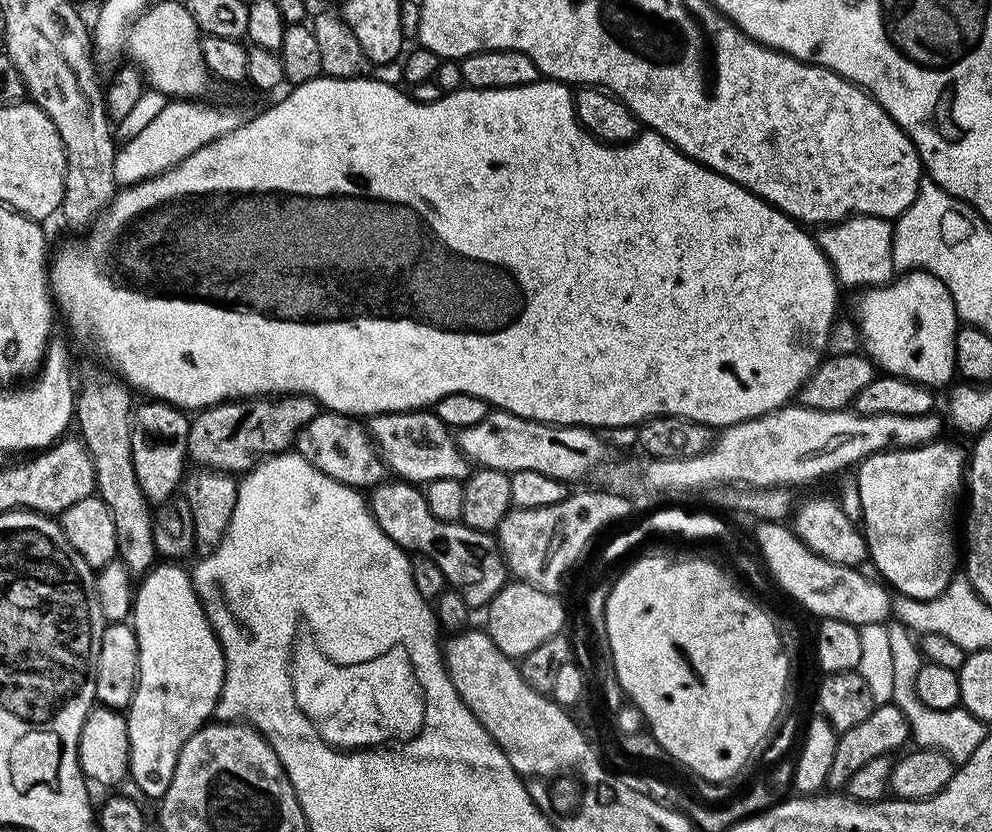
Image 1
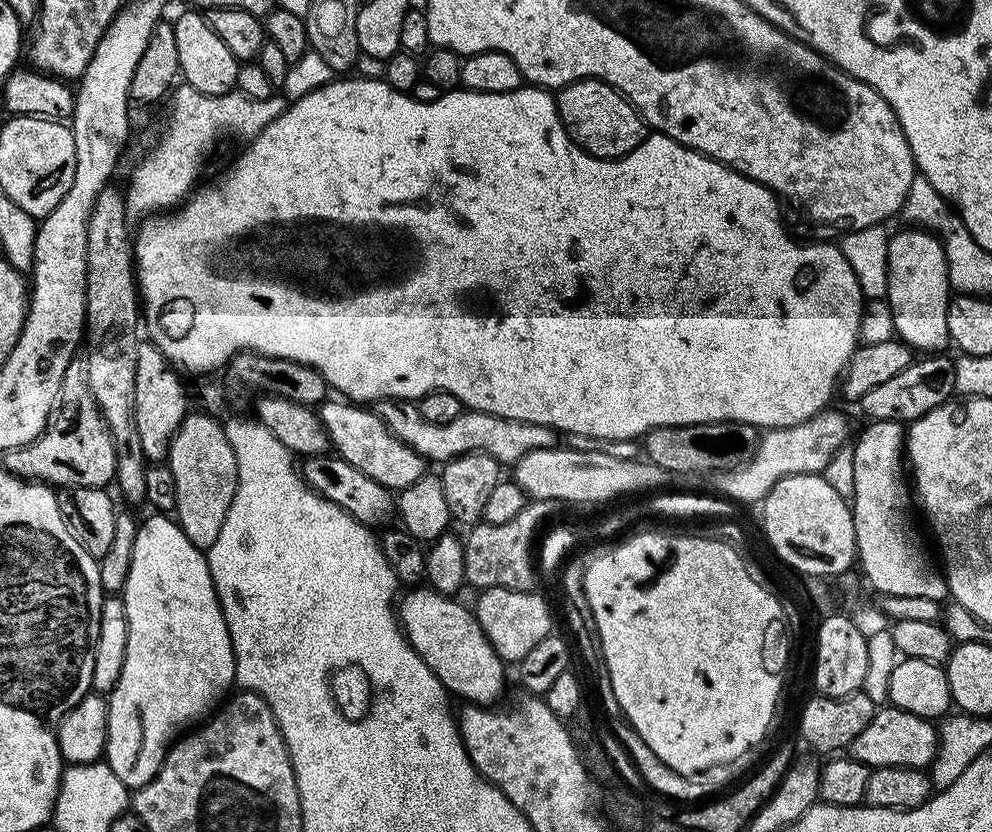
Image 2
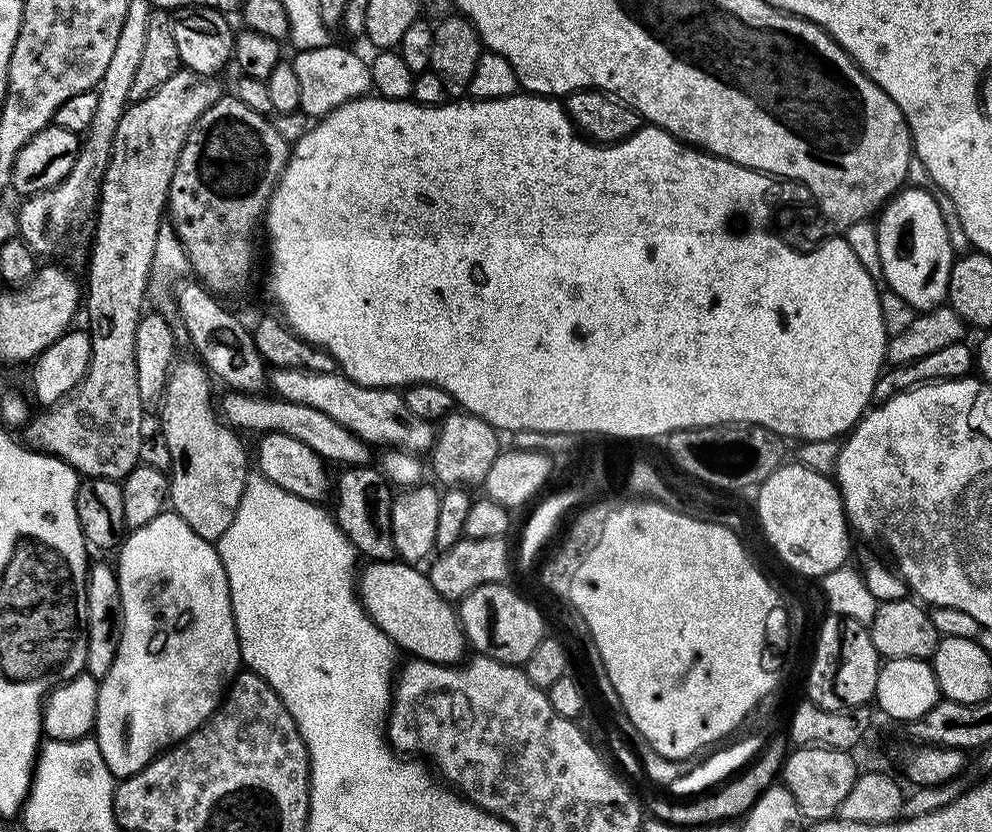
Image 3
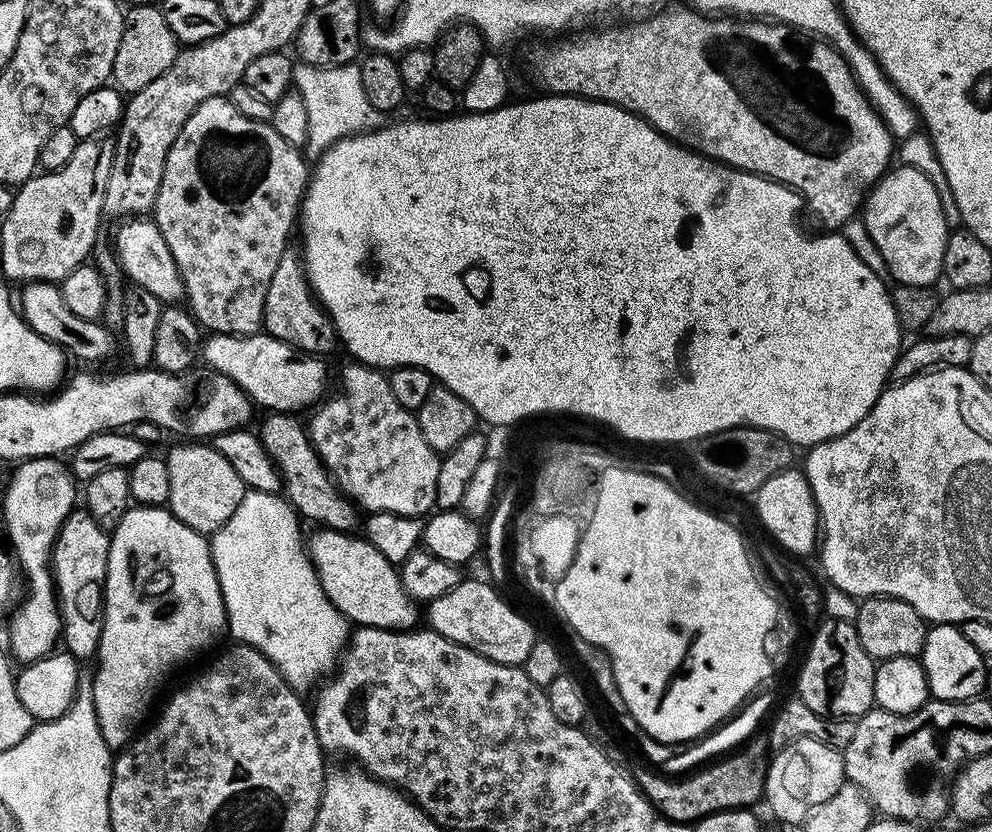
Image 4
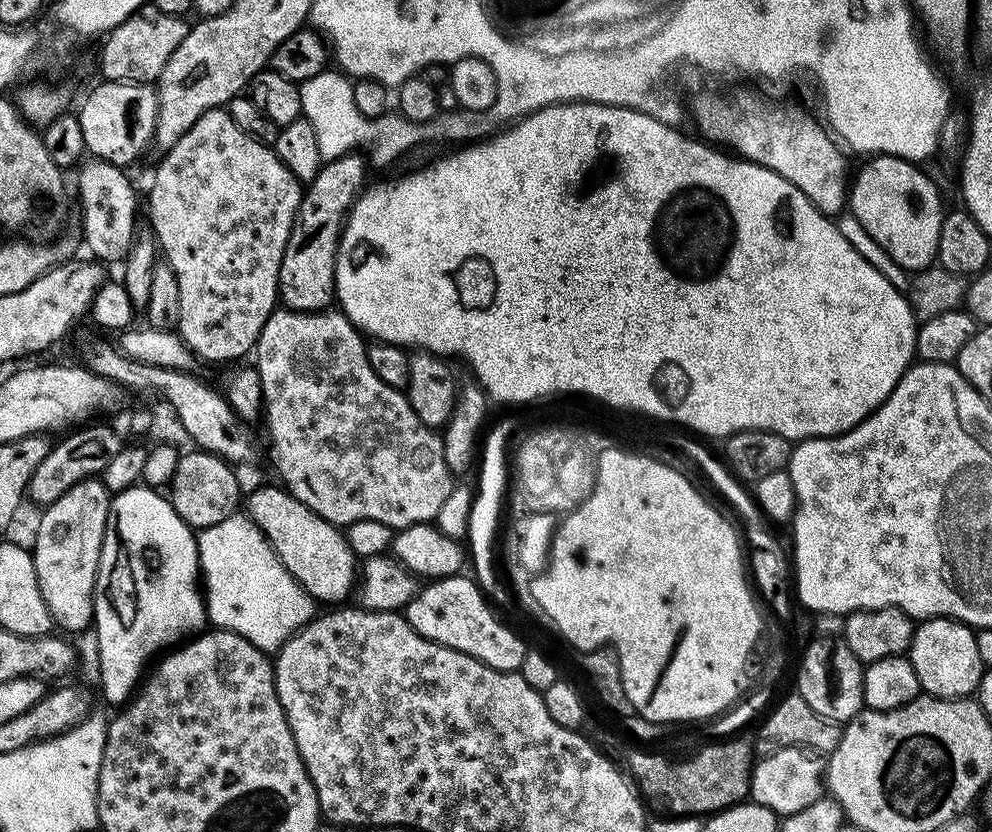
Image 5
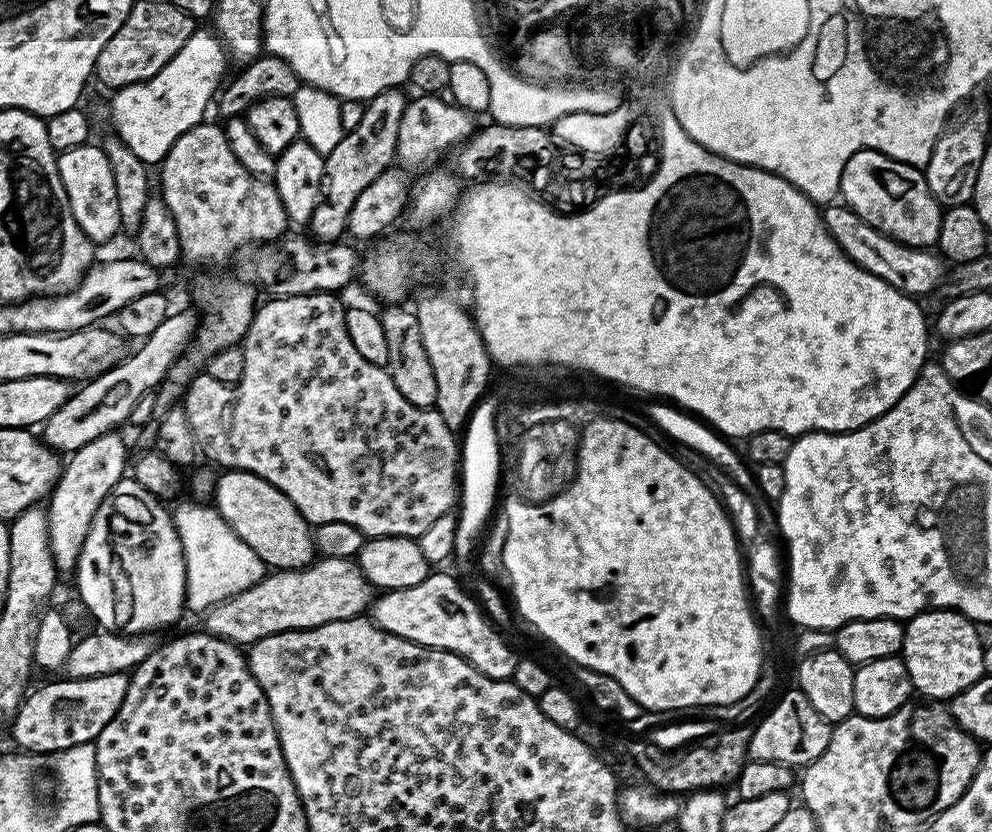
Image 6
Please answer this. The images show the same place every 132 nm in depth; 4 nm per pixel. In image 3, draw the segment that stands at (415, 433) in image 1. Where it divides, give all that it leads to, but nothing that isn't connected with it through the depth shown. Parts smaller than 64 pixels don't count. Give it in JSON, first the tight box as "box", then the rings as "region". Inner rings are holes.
{"box":[218,391,369,466],"region":[[[225,391],[225,396],[218,400],[218,412],[225,424],[231,428],[243,430],[245,433],[256,431],[281,432],[290,434],[290,438],[298,438],[298,442],[306,442],[310,450],[314,450],[325,462],[332,460],[339,466],[367,465],[369,463],[369,445],[360,440],[346,426],[338,426],[334,418],[322,414],[322,410],[314,410],[314,406],[302,406],[298,402],[290,402],[279,398],[267,400],[267,395],[250,392]]]}

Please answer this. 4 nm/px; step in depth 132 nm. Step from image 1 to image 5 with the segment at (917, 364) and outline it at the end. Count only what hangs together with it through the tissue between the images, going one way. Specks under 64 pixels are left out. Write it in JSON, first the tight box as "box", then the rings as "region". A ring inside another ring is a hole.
{"box":[850,155,946,274],"region":[[[873,155],[872,160],[860,173],[855,173],[850,184],[850,210],[858,222],[862,222],[862,227],[866,229],[866,234],[898,262],[909,274],[921,272],[924,268],[933,267],[937,259],[938,234],[942,230],[942,222],[946,215],[946,207],[940,201],[940,192],[932,185],[932,180],[924,172],[919,172],[917,165],[911,160],[899,160],[896,156]]]}

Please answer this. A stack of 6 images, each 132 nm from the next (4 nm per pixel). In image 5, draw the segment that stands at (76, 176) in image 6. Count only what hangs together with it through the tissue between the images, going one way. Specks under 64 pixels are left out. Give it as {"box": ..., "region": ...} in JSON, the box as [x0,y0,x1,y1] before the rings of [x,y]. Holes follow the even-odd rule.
{"box":[76,159,138,261],"region":[[[97,159],[88,163],[79,169],[80,177],[76,180],[77,186],[80,187],[80,220],[84,223],[84,244],[93,252],[91,255],[97,261],[123,261],[138,227],[136,192],[124,173],[127,171],[121,165],[108,164]]]}

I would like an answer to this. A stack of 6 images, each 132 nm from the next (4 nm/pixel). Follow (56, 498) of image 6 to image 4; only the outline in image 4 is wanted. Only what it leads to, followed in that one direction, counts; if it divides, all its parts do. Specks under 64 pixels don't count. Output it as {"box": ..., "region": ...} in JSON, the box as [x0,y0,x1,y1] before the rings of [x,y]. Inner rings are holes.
{"box":[52,510,108,662],"region":[[[73,510],[64,520],[52,548],[52,579],[59,589],[62,644],[77,662],[91,661],[100,651],[104,625],[104,579],[108,573],[108,542],[105,528],[87,510]]]}

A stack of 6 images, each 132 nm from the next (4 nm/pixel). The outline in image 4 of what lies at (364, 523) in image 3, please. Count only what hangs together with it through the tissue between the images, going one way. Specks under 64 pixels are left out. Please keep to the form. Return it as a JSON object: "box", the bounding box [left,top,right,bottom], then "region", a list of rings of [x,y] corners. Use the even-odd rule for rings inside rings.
{"box":[258,412,359,532],"region":[[[275,412],[265,415],[258,435],[280,469],[282,490],[285,499],[305,520],[312,520],[318,526],[334,529],[336,532],[352,532],[359,525],[357,507],[336,487],[328,475],[316,448],[311,444],[305,425],[291,413]]]}

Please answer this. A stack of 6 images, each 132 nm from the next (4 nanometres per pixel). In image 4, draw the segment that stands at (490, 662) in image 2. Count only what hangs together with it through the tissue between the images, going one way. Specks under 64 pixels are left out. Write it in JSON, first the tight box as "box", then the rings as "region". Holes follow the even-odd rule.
{"box":[306,527,418,630],"region":[[[327,527],[316,531],[306,540],[308,556],[316,567],[318,582],[326,598],[330,598],[332,605],[349,622],[361,628],[412,630],[417,627],[418,604],[402,586],[397,565],[382,558],[363,535],[336,532]]]}

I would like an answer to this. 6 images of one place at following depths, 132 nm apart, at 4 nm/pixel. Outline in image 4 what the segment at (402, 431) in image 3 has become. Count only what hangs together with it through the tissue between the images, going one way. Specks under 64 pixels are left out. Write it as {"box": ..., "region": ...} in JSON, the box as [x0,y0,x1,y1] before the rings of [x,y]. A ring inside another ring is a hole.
{"box":[202,330,329,414],"region":[[[263,330],[251,336],[209,335],[202,344],[202,360],[211,371],[233,380],[253,405],[261,404],[269,413],[300,414],[303,408],[319,405],[329,391],[327,363],[321,357],[299,352]]]}

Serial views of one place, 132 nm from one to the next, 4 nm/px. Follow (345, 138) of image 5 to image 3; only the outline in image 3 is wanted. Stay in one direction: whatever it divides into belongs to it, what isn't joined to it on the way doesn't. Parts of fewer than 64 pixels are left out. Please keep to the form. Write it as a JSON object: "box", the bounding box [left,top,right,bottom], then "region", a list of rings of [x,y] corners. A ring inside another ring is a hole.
{"box":[291,44,371,118],"region":[[[329,44],[326,47],[301,49],[294,55],[291,63],[301,86],[300,109],[310,118],[328,115],[346,101],[355,100],[371,91],[369,63],[352,50]]]}

